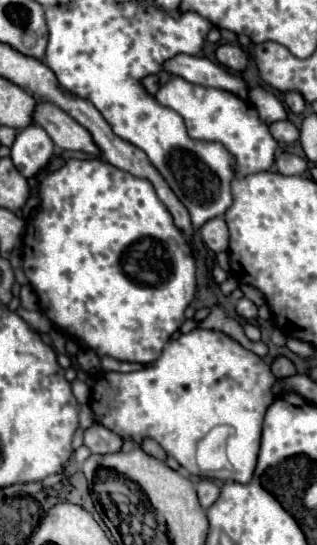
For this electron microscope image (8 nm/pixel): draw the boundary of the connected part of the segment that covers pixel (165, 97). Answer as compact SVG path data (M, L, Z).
M172 76L158 90L156 100L162 106L176 110L184 118L190 138L204 140L204 142L220 142L234 156L234 172L238 176L264 172L264 170L270 170L270 166L274 164L274 152L278 142L268 132L268 126L260 122L256 108L250 102L242 100L240 96L222 92L216 88L196 86L186 82L180 76Z

